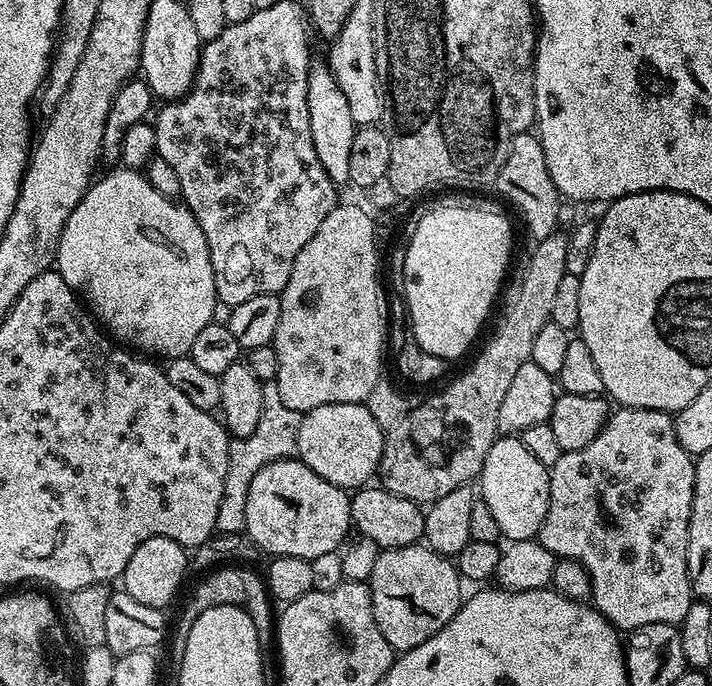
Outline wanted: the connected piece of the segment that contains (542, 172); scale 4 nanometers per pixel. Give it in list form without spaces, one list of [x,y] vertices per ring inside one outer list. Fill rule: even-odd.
[[[527,131],[518,134],[518,138],[510,142],[510,154],[506,154],[506,162],[502,162],[502,170],[498,174],[494,188],[520,211],[533,241],[544,240],[557,231],[556,223],[560,220],[562,197],[554,186],[554,178],[550,178],[546,154],[542,150],[539,135]]]

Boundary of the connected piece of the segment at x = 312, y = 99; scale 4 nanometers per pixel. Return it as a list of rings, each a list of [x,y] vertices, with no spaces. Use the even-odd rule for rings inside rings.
[[[313,59],[308,66],[306,108],[310,110],[310,138],[314,142],[314,154],[318,154],[318,162],[322,162],[326,174],[333,184],[343,186],[350,181],[350,150],[354,147],[358,125],[350,115],[350,105],[346,102],[346,94],[342,94],[342,86],[336,81],[332,65],[320,60]]]

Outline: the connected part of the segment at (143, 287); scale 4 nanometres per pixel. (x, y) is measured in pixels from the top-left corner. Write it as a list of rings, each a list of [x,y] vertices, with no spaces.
[[[125,166],[116,167],[118,168],[114,169],[113,172],[106,173],[104,177],[101,175],[99,178],[93,179],[86,190],[86,194],[78,202],[78,206],[74,206],[70,218],[66,218],[66,226],[62,230],[62,238],[58,242],[58,250],[56,251],[55,271],[60,273],[60,277],[66,282],[66,286],[70,286],[77,297],[87,305],[91,315],[103,325],[107,335],[113,341],[119,342],[137,353],[151,354],[153,357],[187,356],[194,346],[194,338],[198,338],[198,333],[208,324],[213,323],[215,316],[212,315],[215,314],[216,308],[218,309],[214,270],[210,262],[210,250],[206,246],[206,234],[202,234],[202,226],[198,226],[192,211],[173,197],[158,194],[158,190],[154,190],[154,186],[150,186],[147,175],[143,171]]]

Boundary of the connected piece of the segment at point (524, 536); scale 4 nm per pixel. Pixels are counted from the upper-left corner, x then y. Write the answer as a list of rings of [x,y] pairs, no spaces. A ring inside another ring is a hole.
[[[501,435],[490,446],[490,454],[486,454],[486,462],[480,471],[478,485],[480,484],[480,492],[484,495],[481,496],[482,503],[490,506],[490,514],[494,514],[495,520],[498,521],[501,537],[508,540],[531,540],[539,537],[540,527],[546,518],[546,510],[550,506],[548,473],[549,469],[544,468],[542,462],[538,462],[538,458],[534,458],[534,454],[526,450],[526,446],[522,446],[519,435]]]

